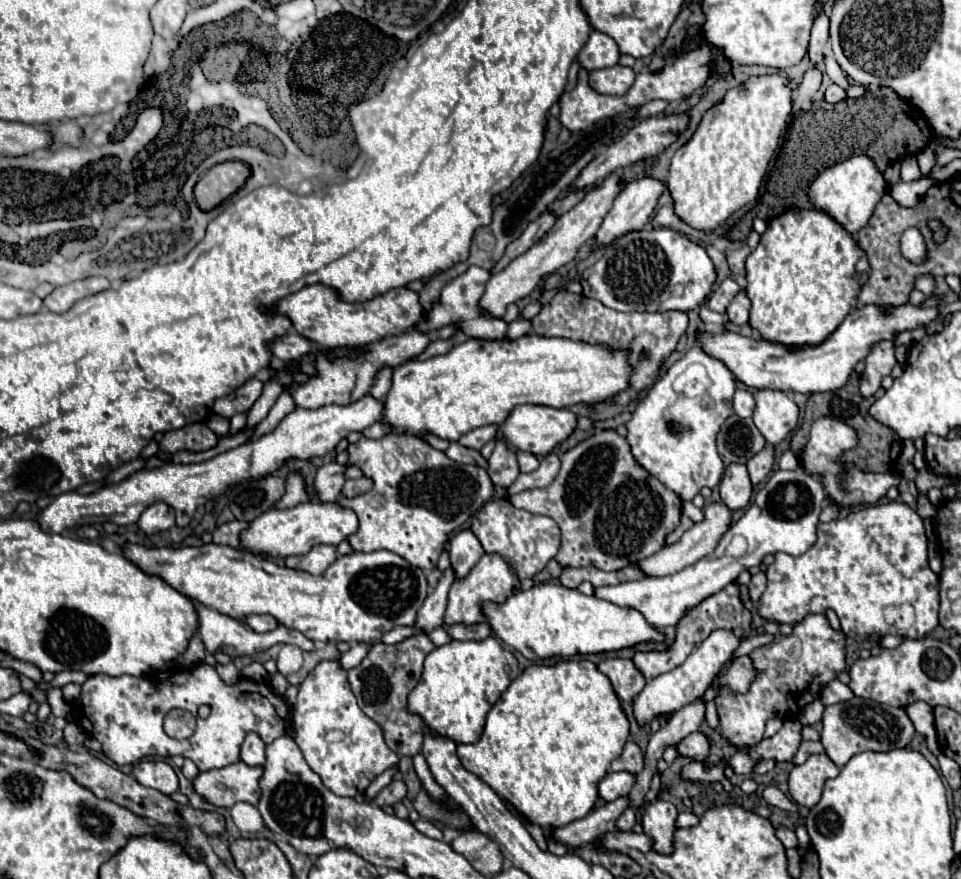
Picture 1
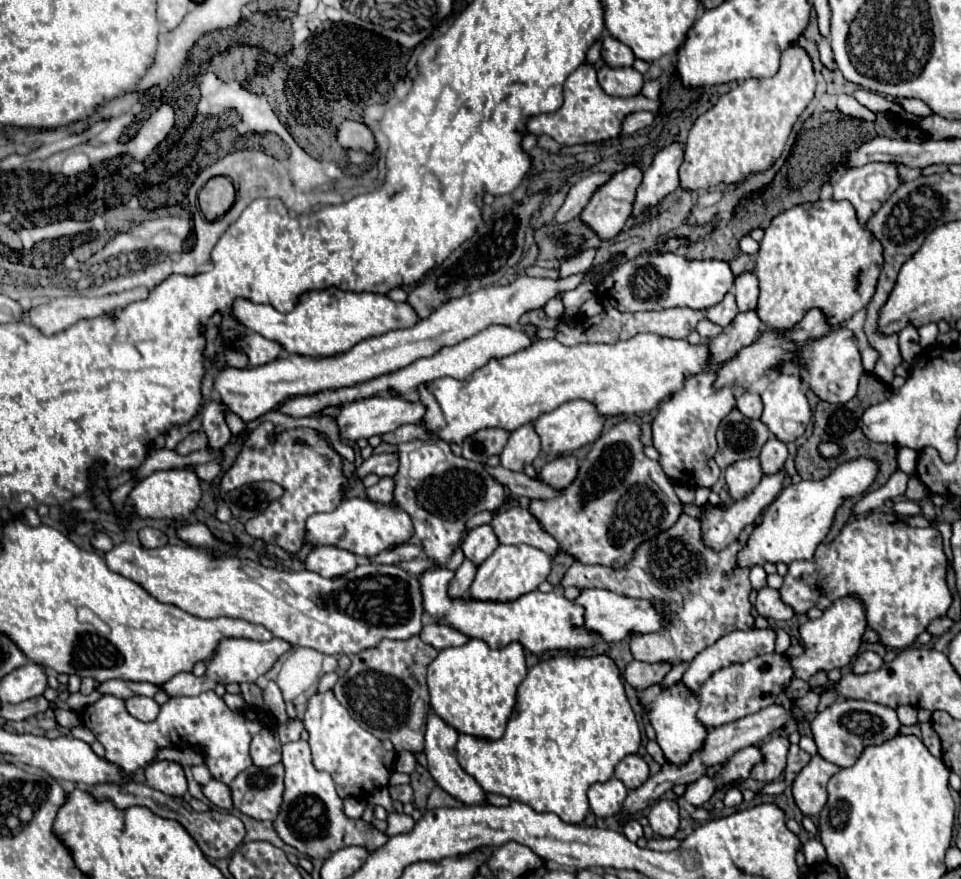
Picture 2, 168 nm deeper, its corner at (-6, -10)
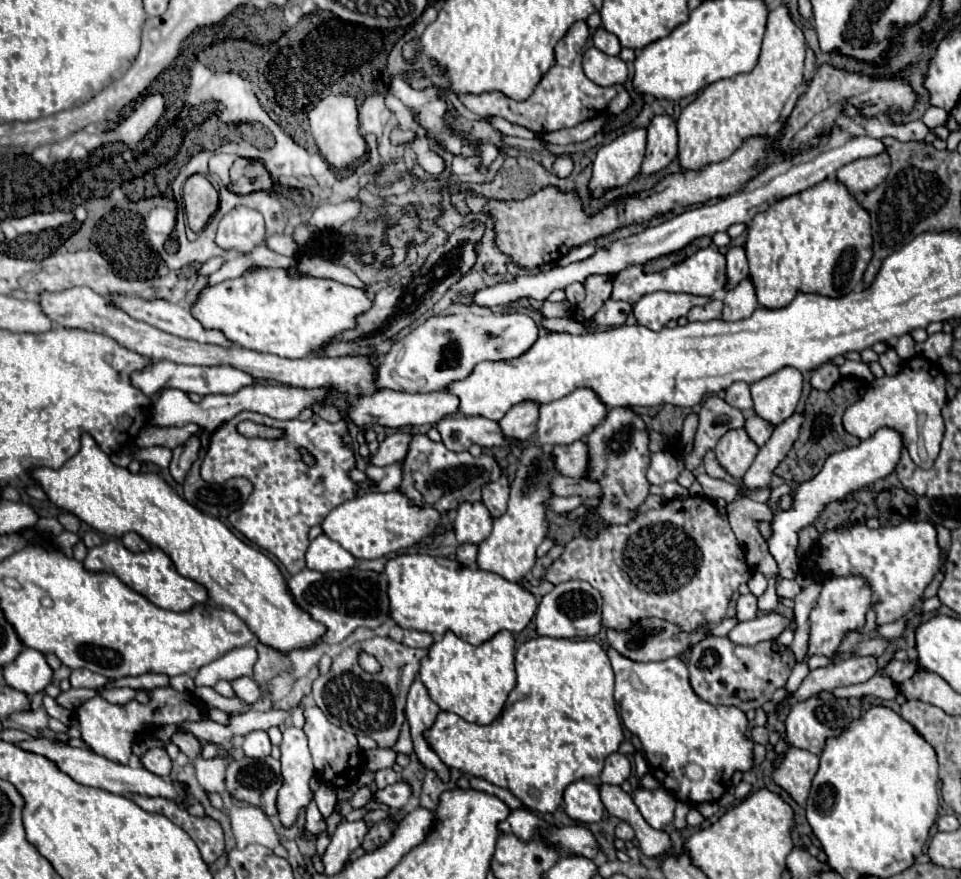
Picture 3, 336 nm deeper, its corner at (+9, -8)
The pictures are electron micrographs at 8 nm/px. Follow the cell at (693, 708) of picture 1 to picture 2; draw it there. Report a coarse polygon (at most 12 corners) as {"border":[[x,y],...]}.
{"border":[[780,653],[716,671],[696,719],[720,727],[768,705],[790,685]]}

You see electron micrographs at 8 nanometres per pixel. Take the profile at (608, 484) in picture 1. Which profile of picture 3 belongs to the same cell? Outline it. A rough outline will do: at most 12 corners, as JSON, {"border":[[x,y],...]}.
{"border":[[609,409],[587,435],[599,525],[629,523],[649,495],[649,431]]}

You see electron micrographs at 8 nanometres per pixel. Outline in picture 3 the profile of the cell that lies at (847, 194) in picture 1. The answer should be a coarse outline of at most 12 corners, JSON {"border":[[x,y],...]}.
{"border":[[855,159],[835,173],[853,195],[885,181],[891,159]]}

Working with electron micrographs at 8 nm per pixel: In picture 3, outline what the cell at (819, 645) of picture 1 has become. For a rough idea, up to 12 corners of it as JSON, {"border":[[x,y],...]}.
{"border":[[861,575],[831,577],[811,611],[809,655],[833,657],[865,625],[873,591]]}

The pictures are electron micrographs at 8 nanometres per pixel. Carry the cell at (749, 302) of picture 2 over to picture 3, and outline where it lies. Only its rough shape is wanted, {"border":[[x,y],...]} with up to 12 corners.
{"border":[[731,247],[727,257],[727,289],[749,275],[743,247]]}

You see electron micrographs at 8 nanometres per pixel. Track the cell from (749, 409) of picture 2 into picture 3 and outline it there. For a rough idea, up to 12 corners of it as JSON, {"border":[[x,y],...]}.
{"border":[[733,383],[725,401],[739,411],[751,411],[753,399],[747,383]]}

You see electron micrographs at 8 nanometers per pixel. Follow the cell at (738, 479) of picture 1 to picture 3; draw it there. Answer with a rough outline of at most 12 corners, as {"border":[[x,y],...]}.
{"border":[[745,427],[731,429],[715,447],[729,475],[743,477],[759,447]]}

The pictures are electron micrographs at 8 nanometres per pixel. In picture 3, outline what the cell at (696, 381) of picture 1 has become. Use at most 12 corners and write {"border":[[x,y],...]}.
{"border":[[751,279],[729,289],[721,319],[747,319],[759,307]]}

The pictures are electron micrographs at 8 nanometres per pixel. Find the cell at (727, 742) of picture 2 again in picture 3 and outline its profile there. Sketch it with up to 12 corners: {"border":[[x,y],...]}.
{"border":[[849,657],[811,671],[787,697],[801,699],[869,681],[877,657]]}

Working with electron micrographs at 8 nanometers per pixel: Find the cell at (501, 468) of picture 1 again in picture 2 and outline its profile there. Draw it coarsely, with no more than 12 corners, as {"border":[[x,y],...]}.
{"border":[[532,423],[510,433],[500,465],[524,471],[540,453]]}

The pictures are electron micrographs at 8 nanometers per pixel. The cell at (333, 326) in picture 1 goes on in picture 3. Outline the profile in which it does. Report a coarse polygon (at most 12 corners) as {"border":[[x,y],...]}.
{"border":[[255,269],[191,315],[243,349],[301,359],[353,329],[367,295]]}

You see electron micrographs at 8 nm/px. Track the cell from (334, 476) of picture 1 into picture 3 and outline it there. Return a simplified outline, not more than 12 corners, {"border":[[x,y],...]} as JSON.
{"border":[[411,433],[389,435],[371,457],[377,467],[403,461]]}

